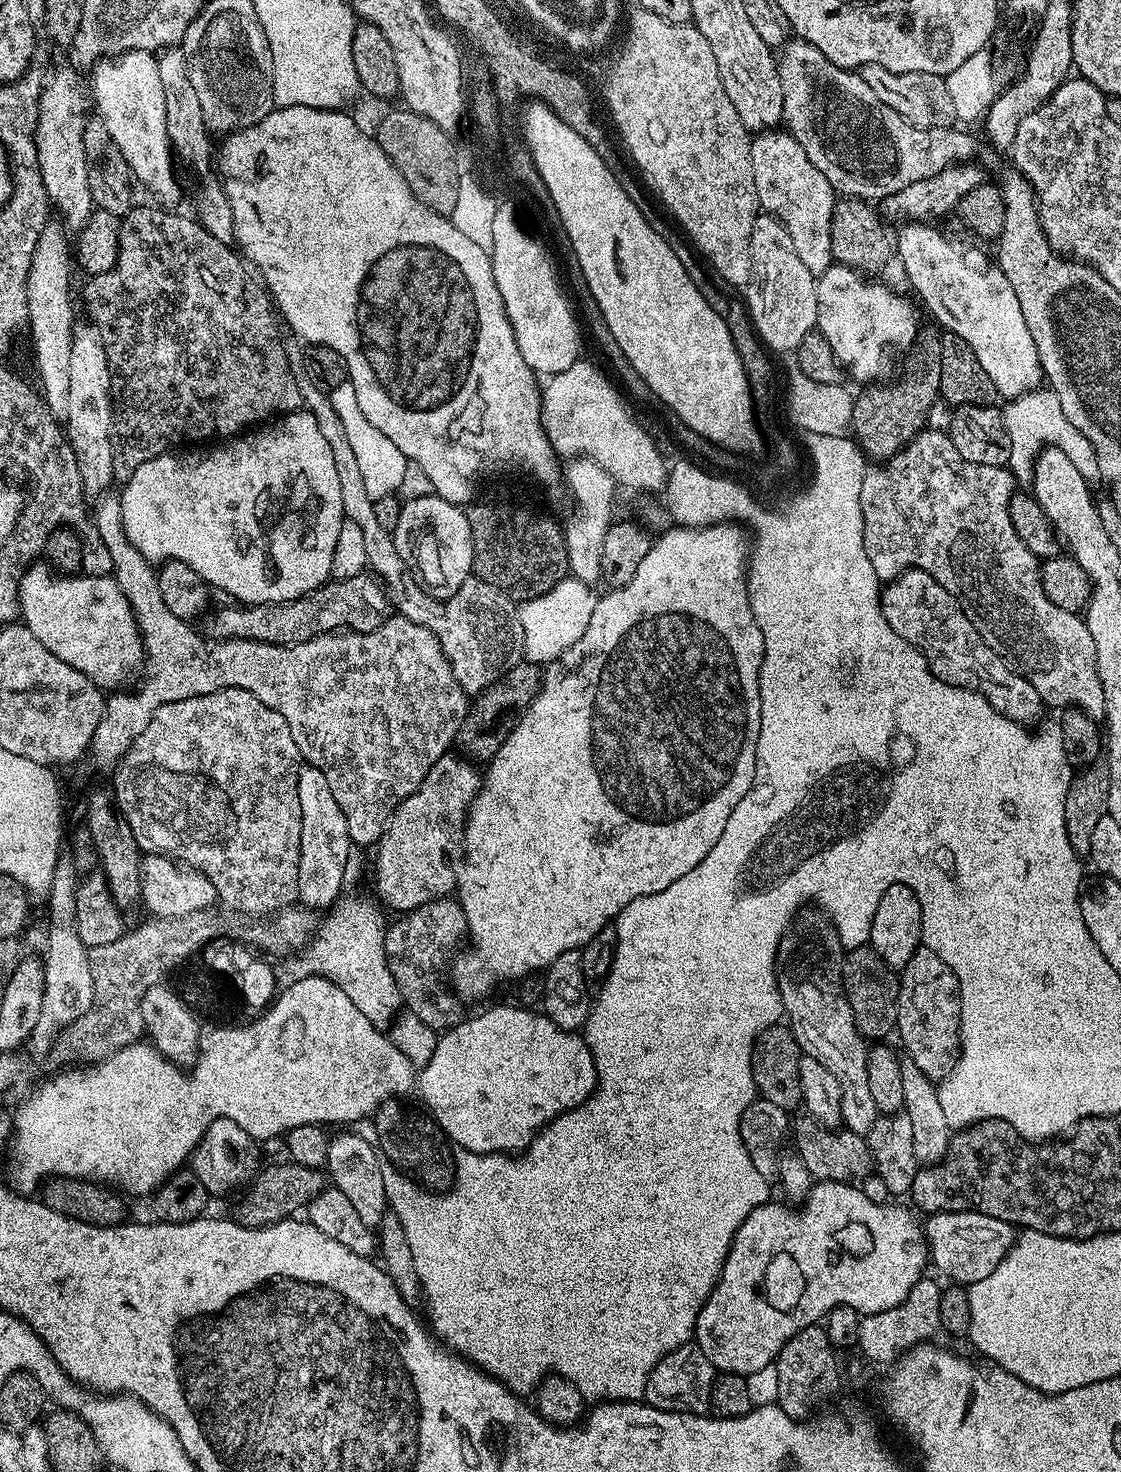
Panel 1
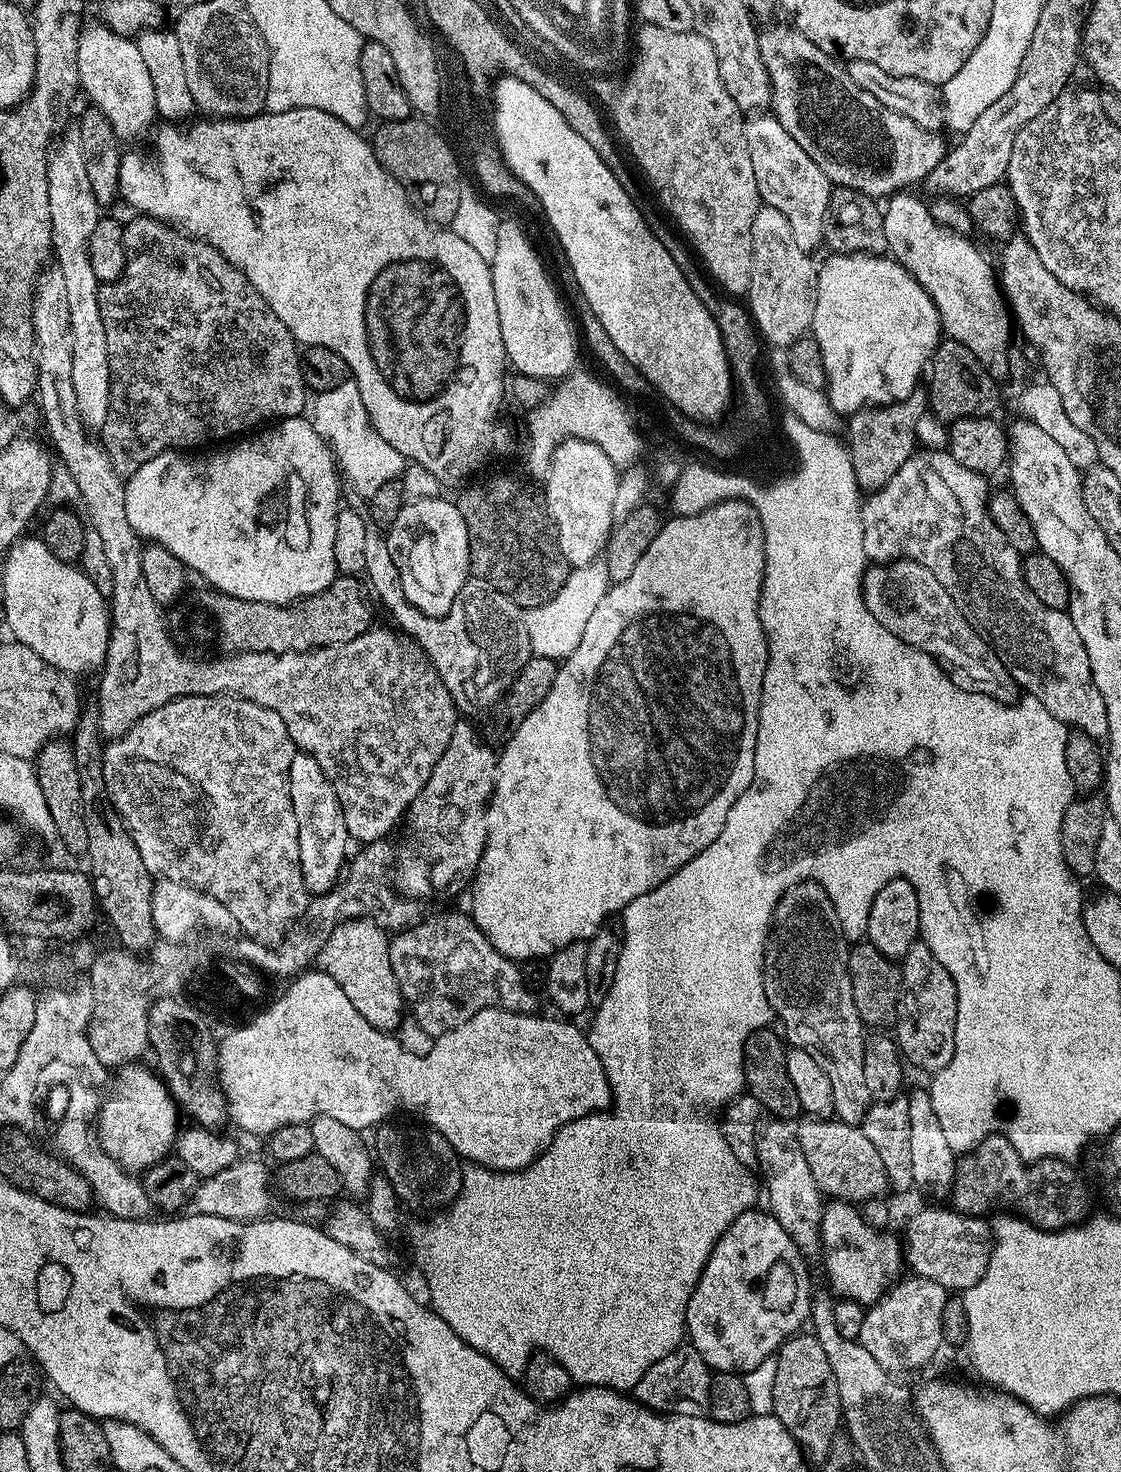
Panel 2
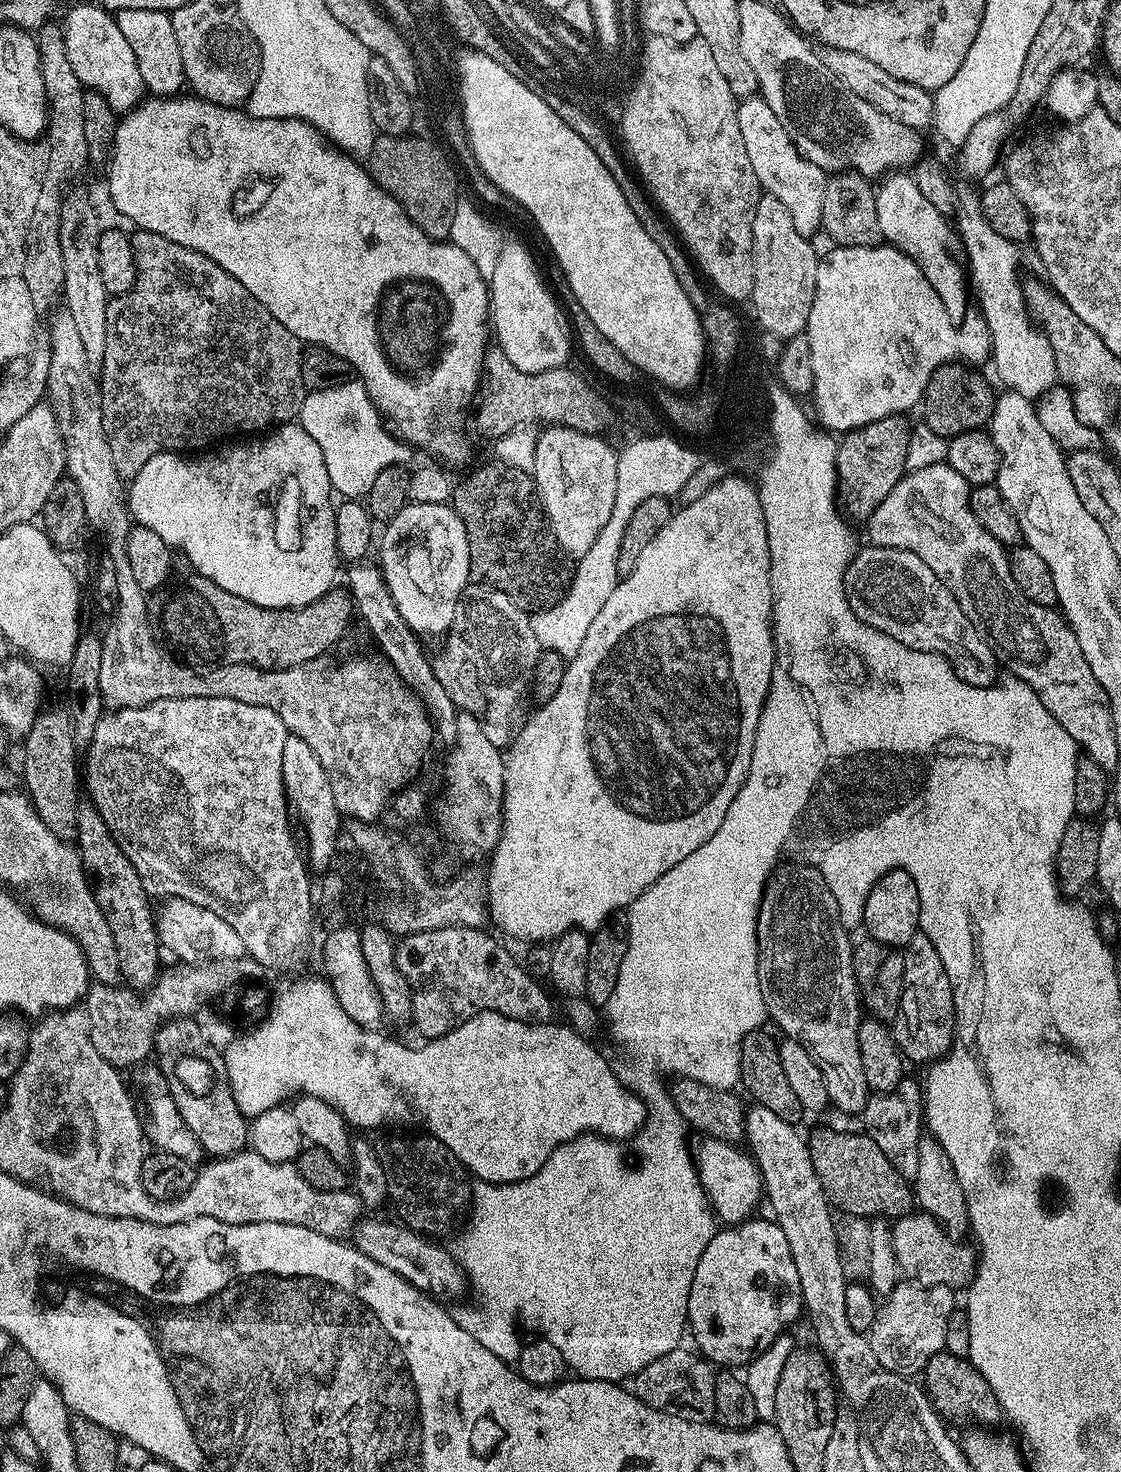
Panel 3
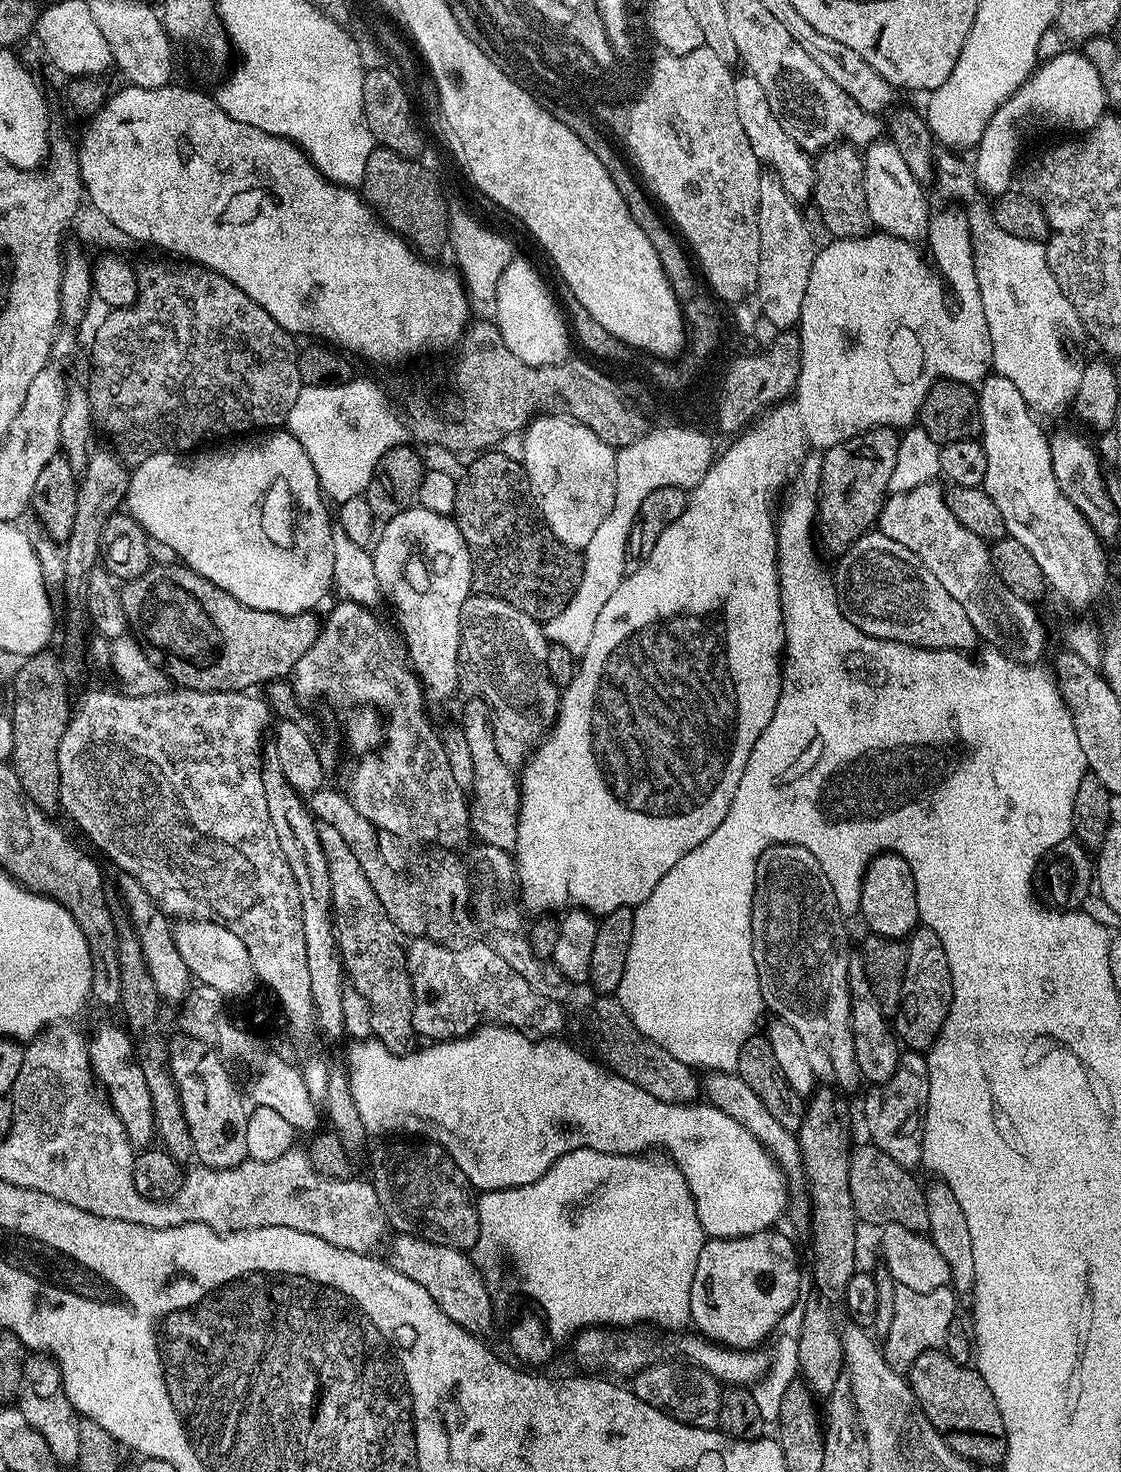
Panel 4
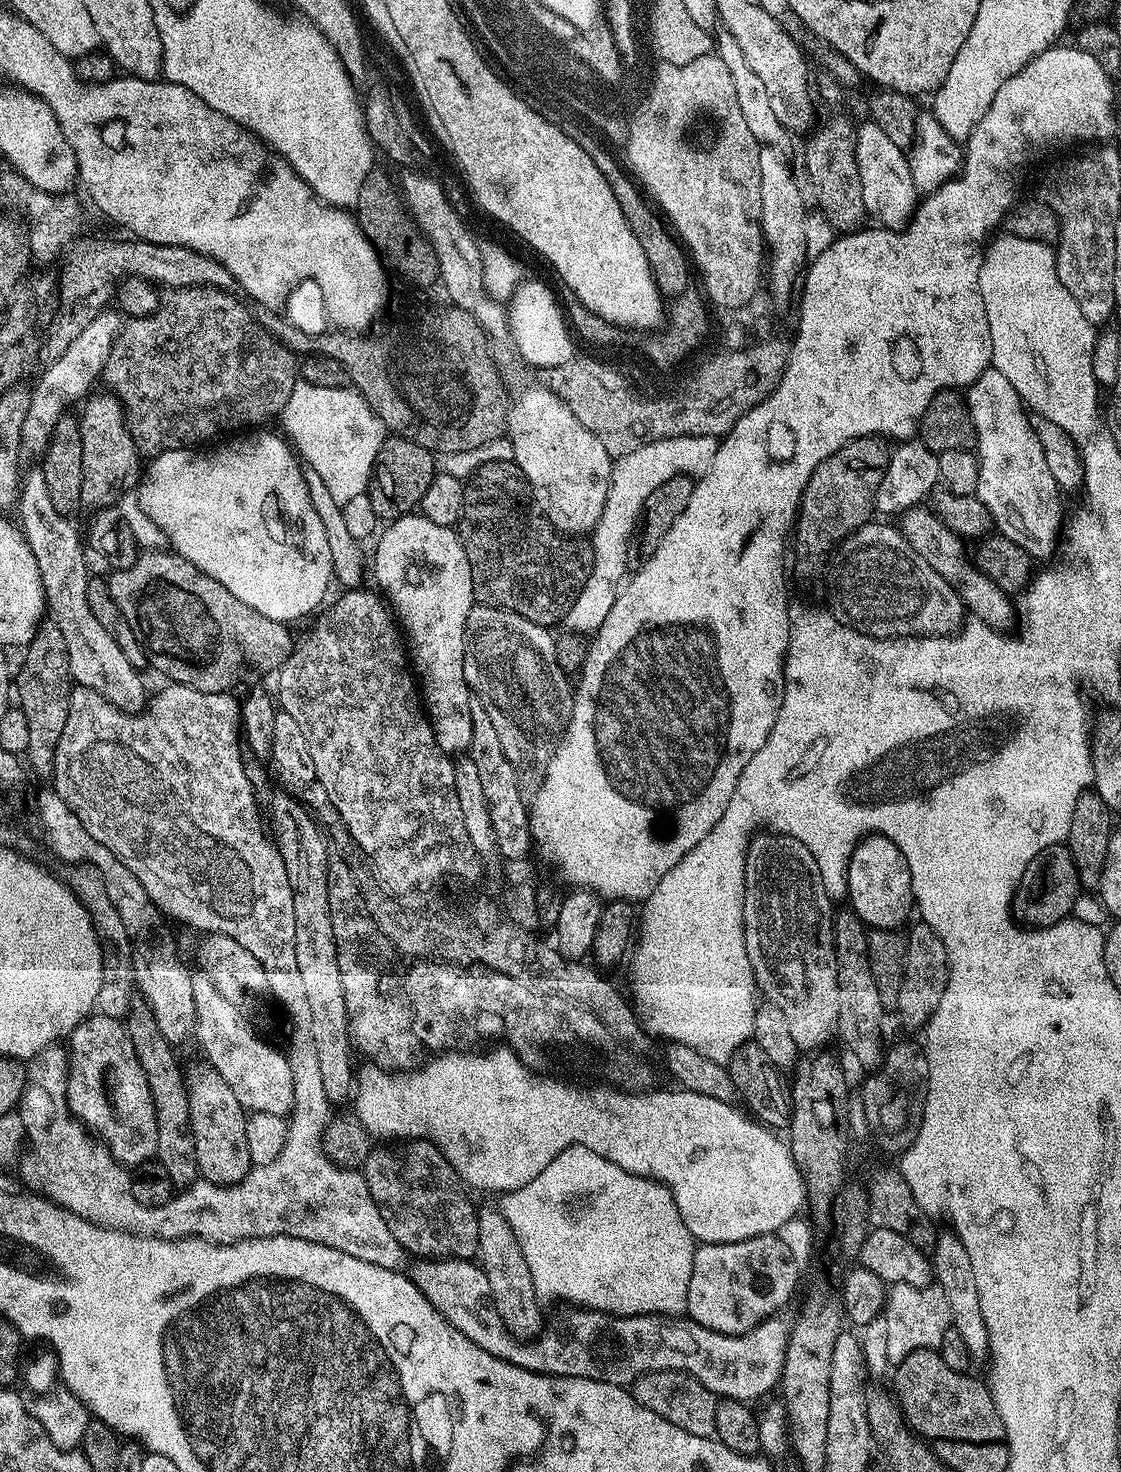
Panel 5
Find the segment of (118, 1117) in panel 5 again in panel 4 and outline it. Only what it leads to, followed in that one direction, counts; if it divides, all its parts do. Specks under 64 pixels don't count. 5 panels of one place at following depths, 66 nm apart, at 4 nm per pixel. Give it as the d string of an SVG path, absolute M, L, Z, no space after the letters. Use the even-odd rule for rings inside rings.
M104 1024L93 1036L90 1036L88 1053L92 1063L92 1074L102 1085L102 1088L102 1083L104 1083L105 1089L103 1088L103 1091L106 1093L112 1109L120 1115L129 1142L133 1146L148 1146L153 1143L154 1133L157 1131L155 1112L152 1109L150 1091L149 1087L146 1086L145 1075L142 1074L139 1062L136 1059L133 1037L123 1027L120 1028L115 1028L112 1024Z

